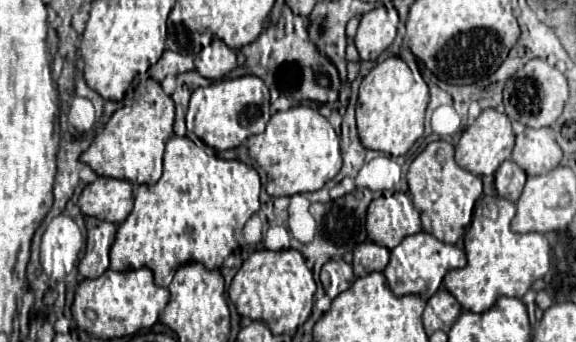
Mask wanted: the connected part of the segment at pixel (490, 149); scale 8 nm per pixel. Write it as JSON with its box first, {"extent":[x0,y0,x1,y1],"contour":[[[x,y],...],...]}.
{"extent":[455,109,515,175],"contour":[[[485,109],[469,127],[465,127],[455,147],[455,161],[459,167],[471,171],[473,175],[493,175],[503,161],[511,159],[513,143],[515,143],[515,133],[511,129],[509,117],[495,109]]]}

